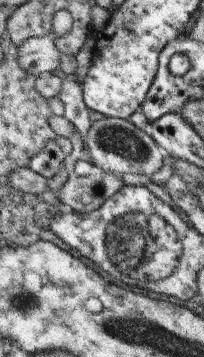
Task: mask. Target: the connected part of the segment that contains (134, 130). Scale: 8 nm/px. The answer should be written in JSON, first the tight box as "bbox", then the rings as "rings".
{"bbox":[86,117,167,176],"rings":[[[105,117],[99,121],[92,121],[86,138],[89,150],[88,160],[96,170],[113,172],[114,175],[140,174],[152,176],[162,168],[167,154],[155,140],[145,131],[138,129],[130,119],[122,120],[116,117]]]}

